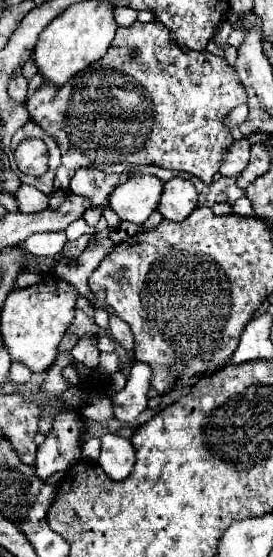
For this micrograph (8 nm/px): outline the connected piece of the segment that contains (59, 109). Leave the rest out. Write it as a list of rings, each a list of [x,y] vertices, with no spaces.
[[[135,21],[129,27],[117,27],[117,35],[105,57],[71,77],[65,85],[55,87],[51,83],[43,83],[27,99],[27,111],[31,119],[59,145],[61,167],[57,169],[53,191],[67,191],[71,177],[83,167],[103,173],[131,173],[135,167],[157,165],[163,169],[187,171],[203,183],[211,183],[225,159],[225,151],[233,143],[231,129],[225,125],[225,119],[231,109],[241,103],[245,103],[245,89],[241,87],[237,71],[223,57],[209,51],[183,53],[179,45],[169,39],[169,31],[163,23]]]

